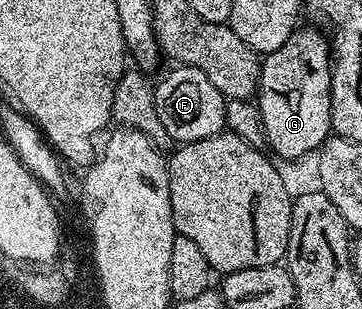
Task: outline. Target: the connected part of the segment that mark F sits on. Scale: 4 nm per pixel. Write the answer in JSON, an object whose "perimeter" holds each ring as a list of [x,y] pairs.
{"perimeter":[[[190,65],[173,67],[161,82],[159,80],[156,82],[153,94],[159,123],[163,123],[170,142],[184,143],[207,139],[225,129],[227,99],[215,87],[215,83],[211,83],[211,79],[207,79],[207,75],[203,75],[203,71],[195,67]]]}

